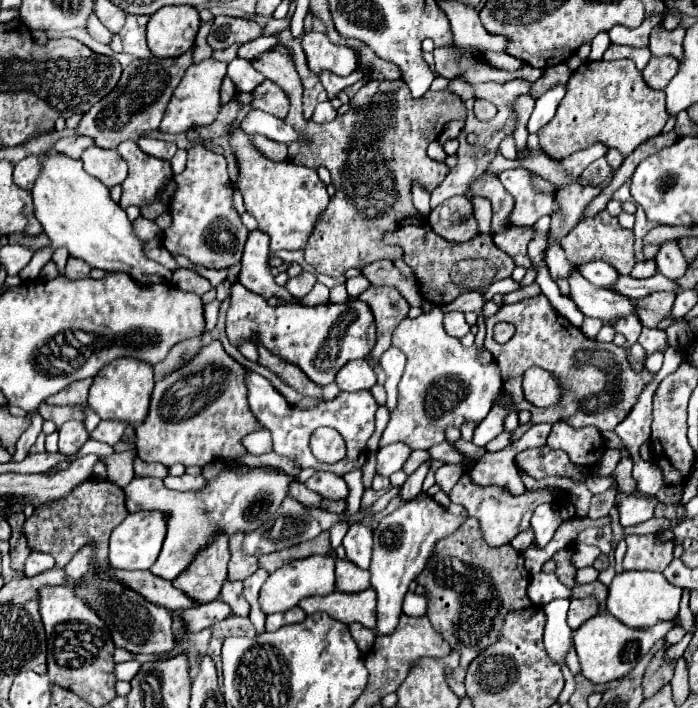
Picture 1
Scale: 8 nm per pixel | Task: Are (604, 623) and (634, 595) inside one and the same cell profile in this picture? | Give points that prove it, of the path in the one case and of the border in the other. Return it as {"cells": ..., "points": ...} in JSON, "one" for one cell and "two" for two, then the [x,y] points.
{"cells":"two","points":[[606,611],[615,616],[620,622],[626,624],[626,626],[635,629],[647,628],[648,626],[665,621],[672,622]]}

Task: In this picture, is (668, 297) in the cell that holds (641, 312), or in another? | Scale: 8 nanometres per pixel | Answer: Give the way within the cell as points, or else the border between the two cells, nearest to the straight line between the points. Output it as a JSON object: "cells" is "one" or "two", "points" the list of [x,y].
{"cells":"one","points":[[651,315]]}

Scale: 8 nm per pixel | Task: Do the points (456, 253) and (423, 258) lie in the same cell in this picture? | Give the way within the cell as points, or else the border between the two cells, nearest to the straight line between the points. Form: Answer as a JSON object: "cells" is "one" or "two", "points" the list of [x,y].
{"cells":"one","points":[[437,258]]}

